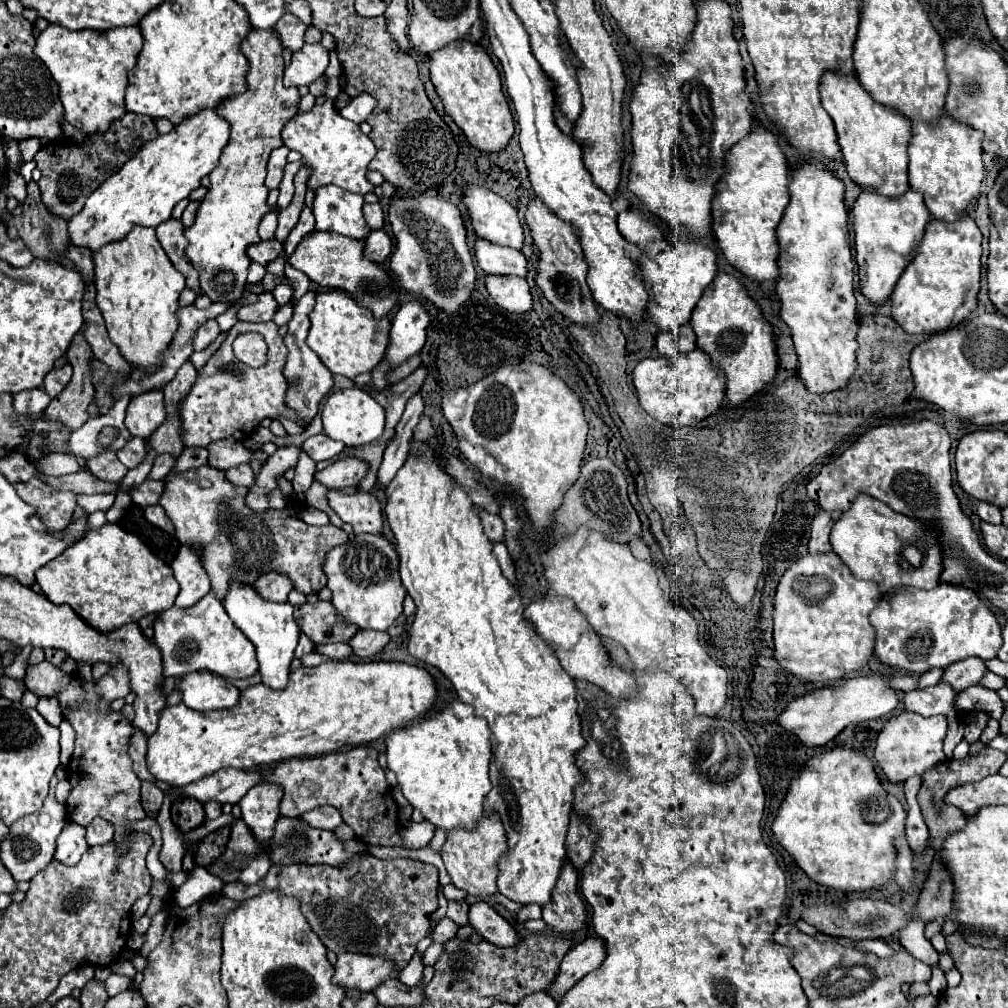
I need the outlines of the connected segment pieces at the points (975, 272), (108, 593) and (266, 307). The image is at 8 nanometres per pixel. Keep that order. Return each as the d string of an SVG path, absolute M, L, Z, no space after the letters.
M972 217L946 223L932 219L924 233L920 253L902 273L892 293L892 319L912 335L934 335L958 327L978 305L982 275L982 233Z
M112 523L92 529L92 533L68 549L64 557L56 557L56 561L50 561L44 565L44 569L36 571L36 581L54 605L70 605L92 629L100 633L108 633L126 623L136 623L144 615L160 613L172 607L180 591L180 585L176 585L176 579L172 577L172 569L162 559L158 559L136 535L122 531Z
M264 293L264 297L258 297L256 303L252 305L246 305L246 307L240 307L236 311L236 317L238 321L250 321L250 323L266 323L274 317L278 305L272 297L272 293Z

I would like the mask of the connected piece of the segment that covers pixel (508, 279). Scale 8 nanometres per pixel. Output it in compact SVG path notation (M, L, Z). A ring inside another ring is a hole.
M486 275L490 297L506 311L524 313L532 309L532 295L524 277L516 275Z

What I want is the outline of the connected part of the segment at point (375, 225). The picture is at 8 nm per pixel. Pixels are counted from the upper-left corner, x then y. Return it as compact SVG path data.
M364 203L364 219L370 225L370 229L380 229L384 225L384 213L380 203Z

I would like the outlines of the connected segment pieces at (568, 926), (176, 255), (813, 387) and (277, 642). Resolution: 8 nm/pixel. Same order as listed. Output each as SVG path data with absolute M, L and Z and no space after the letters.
M568 861L562 865L550 903L542 905L542 919L556 933L574 933L586 927L586 907L578 893L578 873Z
M170 217L160 227L156 227L156 235L158 235L158 241L164 247L168 259L172 261L172 265L186 277L186 287L190 287L196 293L200 293L198 273L196 273L196 269L192 267L192 263L190 263L190 259L186 255L188 239L184 237L184 225L182 225L182 221Z
M808 163L792 171L790 177L790 203L784 211L782 223L778 225L778 245L780 245L780 281L776 293L780 297L782 309L780 317L792 331L792 339L798 355L798 375L804 381L808 393L824 395L844 389L856 371L856 299L854 299L854 261L850 253L848 239L848 211L844 207L844 183L834 177L822 163Z
M232 581L228 587L228 593L222 601L226 613L236 623L236 627L254 643L260 663L260 675L262 683L270 689L282 689L284 683L288 683L290 663L294 659L294 649L298 645L298 625L292 617L294 607L290 603L272 603L258 595L258 591L252 585L242 585L240 581Z

